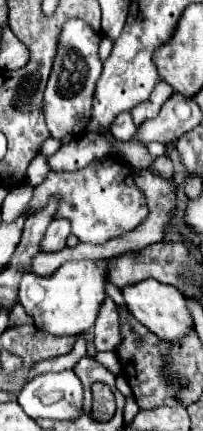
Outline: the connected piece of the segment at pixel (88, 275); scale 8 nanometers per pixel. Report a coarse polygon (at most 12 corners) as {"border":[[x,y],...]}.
{"border":[[62,263],[24,275],[18,301],[52,335],[86,333],[106,299],[108,269]]}

